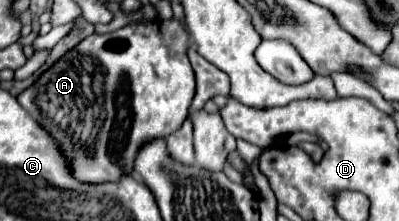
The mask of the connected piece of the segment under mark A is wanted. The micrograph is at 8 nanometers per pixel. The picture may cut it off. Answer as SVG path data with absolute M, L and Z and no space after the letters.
M154 21L154 23L132 23L126 25L118 31L112 33L92 33L86 39L82 39L74 49L70 49L64 57L60 57L48 71L44 71L28 89L24 89L18 95L18 103L46 129L54 141L58 143L58 149L66 155L66 161L70 161L70 171L74 179L82 183L106 183L106 181L120 181L122 175L132 175L134 173L134 159L142 145L154 139L164 139L170 133L176 133L176 129L182 127L182 121L188 117L188 107L194 97L194 71L190 67L190 61L186 57L186 49L192 45L188 31L178 23L178 21Z

